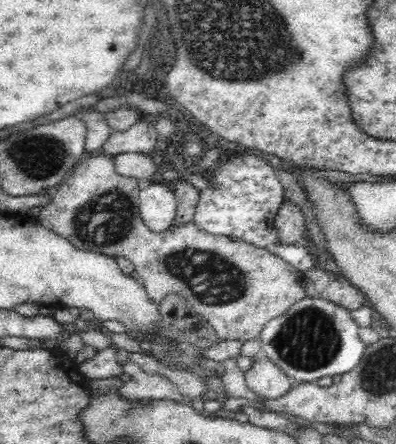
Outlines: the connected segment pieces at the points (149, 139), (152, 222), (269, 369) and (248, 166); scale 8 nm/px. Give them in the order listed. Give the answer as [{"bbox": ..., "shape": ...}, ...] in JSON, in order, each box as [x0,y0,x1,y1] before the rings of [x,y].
[{"bbox":[102,120,158,157],"shape":[[[138,120],[126,132],[113,132],[102,146],[107,156],[115,157],[124,153],[145,154],[154,151],[158,140],[158,132],[148,121]]]},{"bbox":[139,183,178,233],"shape":[[[157,183],[140,188],[139,210],[143,223],[155,233],[167,231],[176,217],[178,204],[174,191]]]},{"bbox":[245,349,293,399],"shape":[[[261,349],[253,359],[252,367],[245,372],[245,381],[252,393],[264,399],[277,399],[291,389],[293,380],[270,361]]]},{"bbox":[191,154,316,274],"shape":[[[250,154],[232,158],[214,170],[210,184],[212,188],[197,192],[199,200],[195,206],[194,219],[191,221],[194,226],[211,235],[240,239],[242,242],[265,248],[289,262],[302,274],[316,267],[315,257],[307,248],[278,241],[273,220],[284,200],[282,185],[272,165],[268,166],[262,158]]]}]

